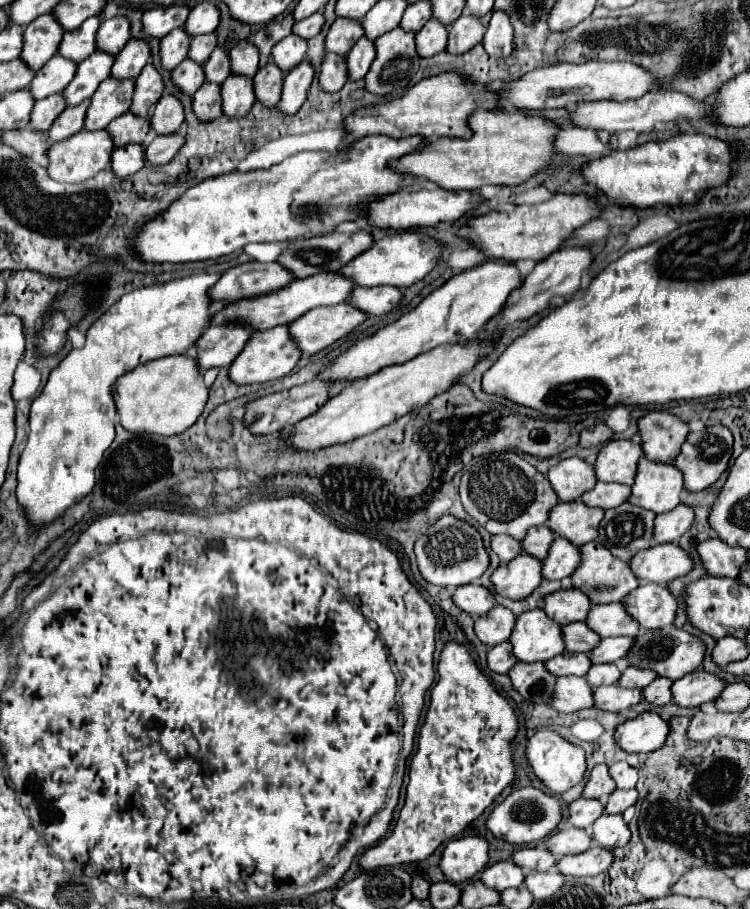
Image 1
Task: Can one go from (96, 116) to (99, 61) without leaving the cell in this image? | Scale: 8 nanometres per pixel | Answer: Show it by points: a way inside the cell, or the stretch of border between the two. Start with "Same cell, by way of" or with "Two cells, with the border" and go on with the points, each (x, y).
Two cells, with the border (91, 99), (98, 86), (111, 75)

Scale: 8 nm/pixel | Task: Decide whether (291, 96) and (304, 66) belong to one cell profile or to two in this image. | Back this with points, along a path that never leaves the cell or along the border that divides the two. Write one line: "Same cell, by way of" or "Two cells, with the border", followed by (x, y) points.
Same cell, by way of (291, 87)

